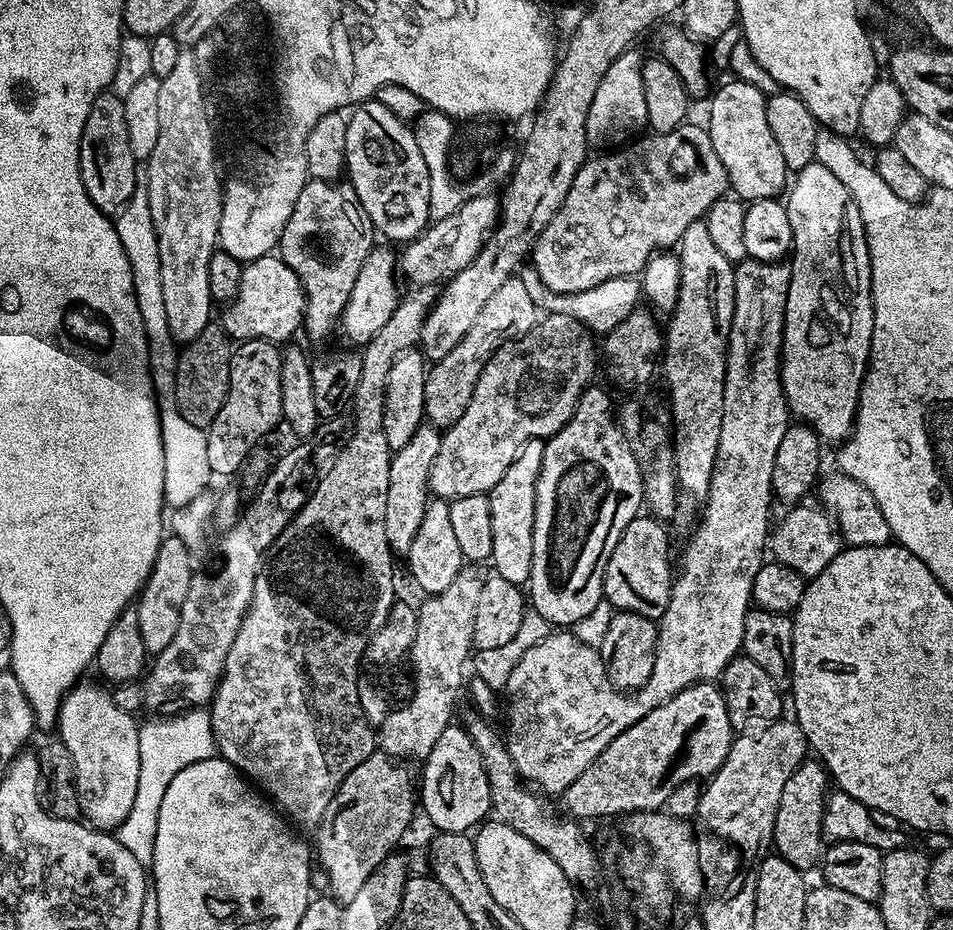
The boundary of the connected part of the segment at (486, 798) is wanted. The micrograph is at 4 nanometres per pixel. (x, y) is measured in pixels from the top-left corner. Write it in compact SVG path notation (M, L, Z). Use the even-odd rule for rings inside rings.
M456 727L442 730L442 738L434 742L430 754L423 761L424 785L419 785L418 796L422 801L422 812L428 815L433 829L467 833L492 812L492 799L482 754L467 730Z

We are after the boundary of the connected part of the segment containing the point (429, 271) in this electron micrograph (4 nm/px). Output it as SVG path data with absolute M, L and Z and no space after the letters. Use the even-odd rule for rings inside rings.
M490 192L471 196L460 205L454 214L431 223L403 248L404 252L398 258L398 266L402 274L410 280L415 287L424 287L430 284L440 284L451 279L470 264L474 257L484 247L491 232L499 221L499 199ZM440 250L447 250L448 256L440 256Z

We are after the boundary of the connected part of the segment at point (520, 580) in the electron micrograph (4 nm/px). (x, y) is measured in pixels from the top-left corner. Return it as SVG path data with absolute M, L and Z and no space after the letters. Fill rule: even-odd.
M527 440L524 449L510 462L506 474L487 493L490 502L490 526L494 530L494 550L490 561L495 575L506 578L506 582L527 585L534 558L534 510L536 509L536 487L542 470L544 440Z

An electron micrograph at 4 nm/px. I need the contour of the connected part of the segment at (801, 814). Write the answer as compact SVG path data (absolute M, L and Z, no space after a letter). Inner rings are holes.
M805 758L796 767L794 774L782 786L782 798L778 798L776 817L770 821L775 851L790 862L799 872L807 873L821 863L826 847L824 834L824 804L830 795L830 777L828 769L816 758Z

